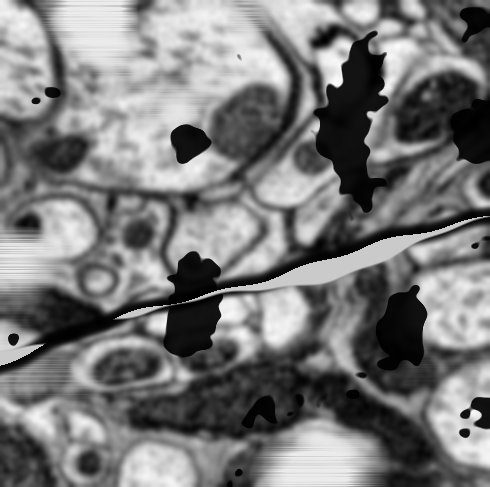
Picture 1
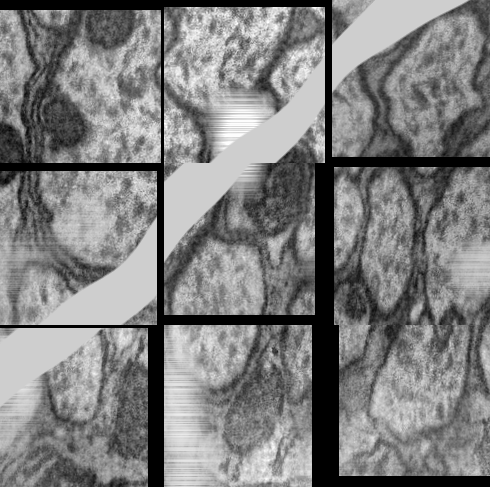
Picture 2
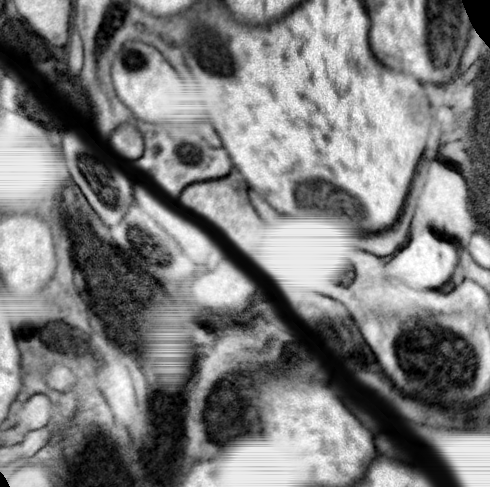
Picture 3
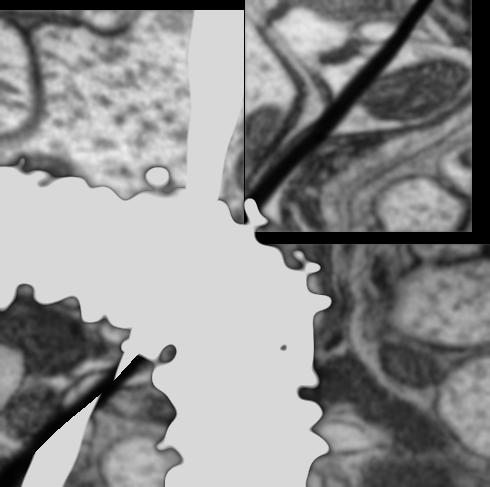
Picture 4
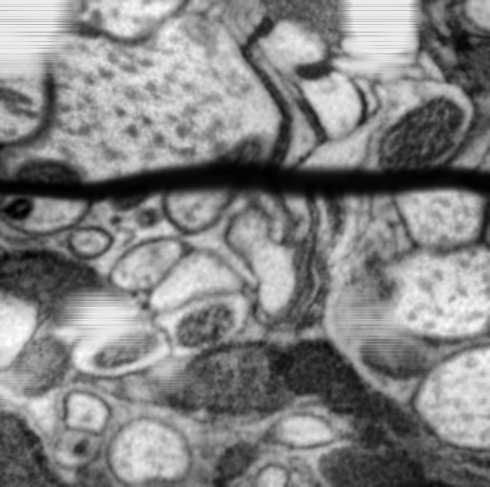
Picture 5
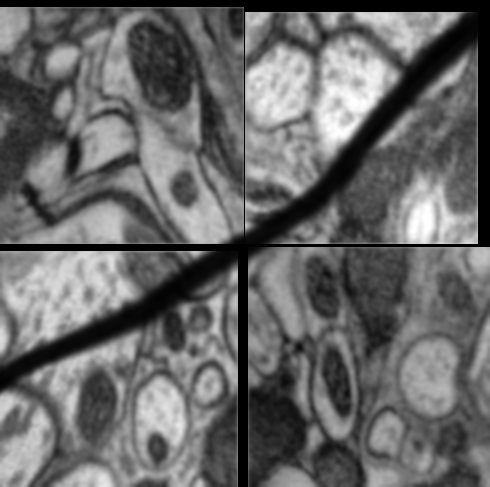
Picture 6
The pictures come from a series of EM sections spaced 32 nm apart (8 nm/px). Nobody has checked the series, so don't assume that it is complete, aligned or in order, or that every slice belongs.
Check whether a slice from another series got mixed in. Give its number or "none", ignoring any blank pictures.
2

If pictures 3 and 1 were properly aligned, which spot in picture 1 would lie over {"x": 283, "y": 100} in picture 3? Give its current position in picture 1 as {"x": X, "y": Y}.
{"x": 129, "y": 109}

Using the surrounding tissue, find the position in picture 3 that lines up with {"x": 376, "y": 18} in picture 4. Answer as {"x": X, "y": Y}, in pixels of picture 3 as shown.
{"x": 489, "y": 242}

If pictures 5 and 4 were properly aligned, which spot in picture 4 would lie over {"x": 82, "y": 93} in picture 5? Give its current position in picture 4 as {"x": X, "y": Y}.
{"x": 66, "y": 82}

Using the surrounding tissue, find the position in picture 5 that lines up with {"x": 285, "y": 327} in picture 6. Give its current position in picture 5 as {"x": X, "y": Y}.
{"x": 156, "y": 289}

